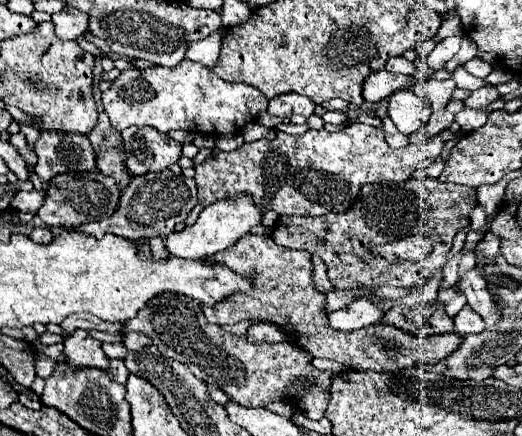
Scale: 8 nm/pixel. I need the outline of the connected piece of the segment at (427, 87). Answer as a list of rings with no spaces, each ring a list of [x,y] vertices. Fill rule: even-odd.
[[[447,78],[443,82],[425,80],[425,82],[417,82],[413,86],[413,92],[419,94],[421,98],[429,100],[431,106],[433,106],[433,110],[439,110],[439,108],[445,108],[447,106],[453,88],[455,88],[455,80],[453,78]]]

